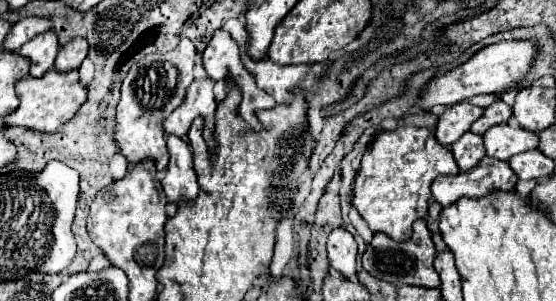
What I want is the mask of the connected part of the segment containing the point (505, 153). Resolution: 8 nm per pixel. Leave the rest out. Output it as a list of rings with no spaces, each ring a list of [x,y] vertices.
[[[508,121],[502,125],[494,125],[484,133],[484,147],[490,157],[508,161],[516,153],[538,147],[538,135]]]

